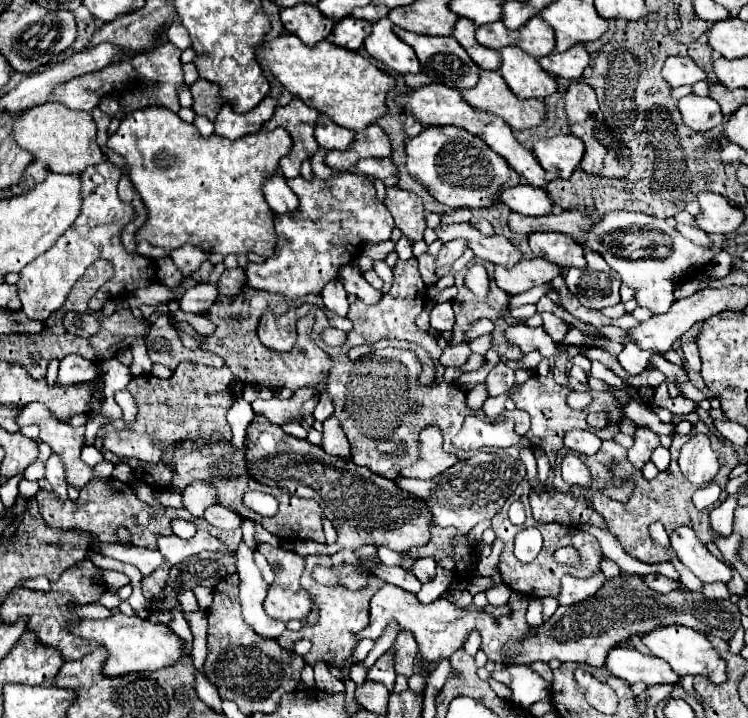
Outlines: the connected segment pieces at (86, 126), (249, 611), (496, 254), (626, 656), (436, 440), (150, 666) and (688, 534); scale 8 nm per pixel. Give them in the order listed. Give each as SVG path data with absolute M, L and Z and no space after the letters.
M46 102L34 106L14 118L14 138L16 142L30 150L36 160L44 160L48 168L56 174L80 174L90 164L100 164L106 154L96 142L96 124L90 112L70 110L60 102Z
M244 542L234 552L236 572L239 577L239 601L242 604L244 620L264 638L278 638L286 630L286 622L270 618L262 608L262 598L266 596L269 585L262 580L258 566L252 558L252 548Z
M452 224L438 226L438 238L442 242L450 242L454 238L466 238L468 246L474 250L476 258L488 260L492 264L500 264L504 268L512 268L522 260L522 252L506 238L506 236L484 236L472 224Z
M614 648L608 654L606 666L614 676L628 680L630 684L642 680L646 684L678 684L680 676L672 672L668 662L646 656L634 648Z
M426 426L420 432L420 460L404 468L400 474L404 478L420 478L420 480L430 480L432 476L438 476L440 472L448 470L458 462L458 458L452 452L444 452L442 448L442 432L438 426Z
M114 614L106 620L82 620L70 626L74 634L82 638L94 638L108 650L108 662L104 664L106 676L124 676L132 672L156 672L160 668L176 664L184 656L184 640L178 638L168 626L142 620L138 616Z
M682 526L670 536L672 548L676 550L678 558L684 566L688 566L702 582L724 582L728 584L732 580L732 568L710 554L706 544L698 540L698 536L692 532L692 528Z

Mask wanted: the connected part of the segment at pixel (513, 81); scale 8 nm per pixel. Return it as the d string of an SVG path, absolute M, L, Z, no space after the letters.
M506 46L500 50L502 66L500 74L518 98L546 98L556 92L558 84L548 72L544 72L536 58L528 56L516 46Z

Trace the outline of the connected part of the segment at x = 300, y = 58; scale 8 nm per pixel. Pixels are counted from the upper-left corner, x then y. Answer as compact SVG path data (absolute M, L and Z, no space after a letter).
M284 34L270 46L260 48L258 60L262 68L278 78L288 92L302 98L318 112L330 116L336 124L354 132L364 130L368 124L374 124L388 112L386 96L396 86L396 80L388 72L376 68L358 52L344 50L328 40L308 48L294 34Z

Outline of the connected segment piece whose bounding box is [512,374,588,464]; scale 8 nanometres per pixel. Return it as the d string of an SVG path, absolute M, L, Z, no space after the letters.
M548 374L546 378L542 376L532 376L530 380L526 380L522 384L522 390L518 394L512 396L512 400L516 402L518 410L526 410L530 414L530 430L526 432L526 438L530 440L530 444L534 448L542 448L546 452L552 464L555 463L556 452L562 448L562 438L568 430L572 428L582 428L586 426L586 410L574 410L566 404L566 396L568 396L570 388L568 386L560 386L554 382L552 374Z

